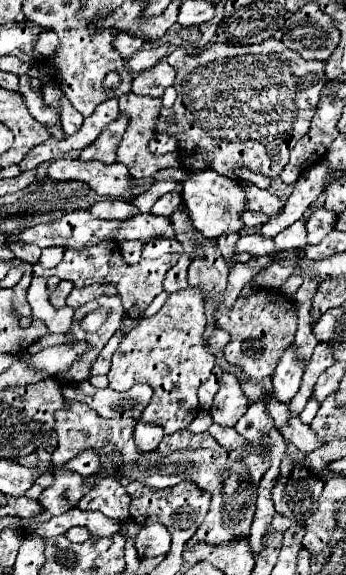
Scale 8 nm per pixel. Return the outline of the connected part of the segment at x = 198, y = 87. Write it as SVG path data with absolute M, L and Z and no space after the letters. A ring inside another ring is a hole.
M275 37L257 45L215 43L197 57L191 57L185 47L177 47L167 57L167 63L177 71L177 99L171 109L159 113L155 133L169 133L177 137L179 163L189 173L215 171L229 179L235 177L237 169L249 169L265 177L277 177L289 163L289 153L295 143L309 131L319 93L327 83L325 63L303 59L299 53L281 45L281 41ZM167 117L175 119L175 125L169 125Z

